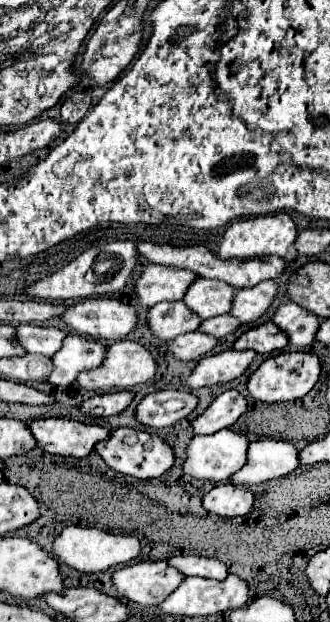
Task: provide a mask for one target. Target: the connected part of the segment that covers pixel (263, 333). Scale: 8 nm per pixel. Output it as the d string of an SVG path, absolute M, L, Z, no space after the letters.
M273 322L261 324L241 334L241 338L233 344L235 350L255 350L259 354L269 354L273 350L281 350L289 344L287 334L275 326Z

